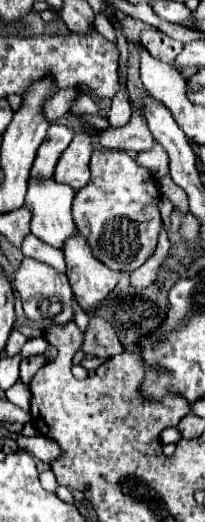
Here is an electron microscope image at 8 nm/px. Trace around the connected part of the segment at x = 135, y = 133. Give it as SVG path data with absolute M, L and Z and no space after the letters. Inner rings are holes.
M133 107L133 117L125 127L119 127L119 129L109 127L101 131L97 137L99 137L99 145L105 149L121 149L121 151L131 151L131 153L149 151L155 145L155 139L151 131L147 129L145 119L135 107Z

